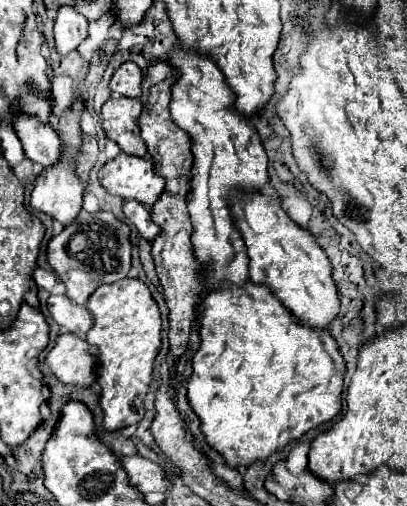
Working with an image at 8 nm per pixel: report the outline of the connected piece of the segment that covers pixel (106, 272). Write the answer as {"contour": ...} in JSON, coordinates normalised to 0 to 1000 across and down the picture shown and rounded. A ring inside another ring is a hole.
{"contour":[[[199,413],[179,445],[160,449],[115,480],[115,516],[165,567],[165,587],[189,603],[209,603],[219,583],[248,559],[307,551],[322,532],[322,453],[273,417],[214,421]]]}

